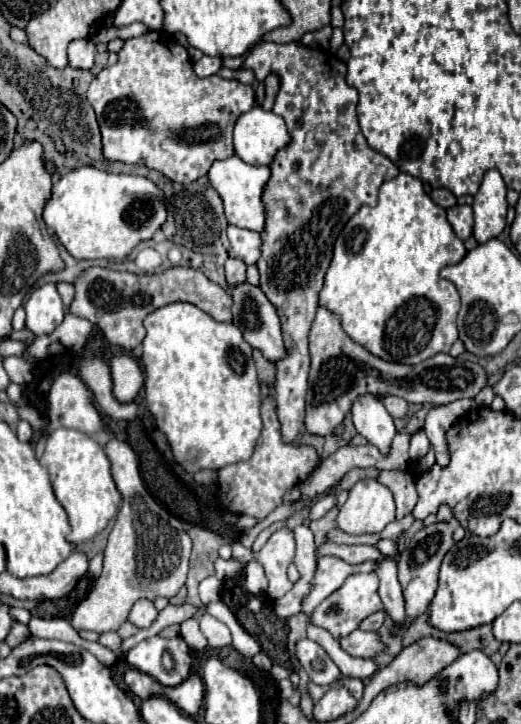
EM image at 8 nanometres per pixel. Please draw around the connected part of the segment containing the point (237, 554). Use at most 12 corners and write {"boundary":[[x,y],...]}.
{"boundary":[[277,530],[253,550],[233,542],[233,558],[263,564],[267,594],[279,600],[291,590],[287,566],[295,552],[293,530]]}

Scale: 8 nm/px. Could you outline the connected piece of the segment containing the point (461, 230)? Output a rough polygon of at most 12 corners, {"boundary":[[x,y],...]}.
{"boundary":[[453,206],[447,220],[467,240],[473,230],[471,206]]}

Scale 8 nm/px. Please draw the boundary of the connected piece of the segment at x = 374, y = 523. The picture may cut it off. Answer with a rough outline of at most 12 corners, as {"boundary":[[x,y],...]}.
{"boundary":[[359,480],[339,508],[339,530],[379,534],[395,520],[391,490]]}

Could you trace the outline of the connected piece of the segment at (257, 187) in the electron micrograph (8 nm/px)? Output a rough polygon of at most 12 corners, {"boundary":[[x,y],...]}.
{"boundary":[[237,154],[207,172],[229,224],[263,230],[267,166]]}

